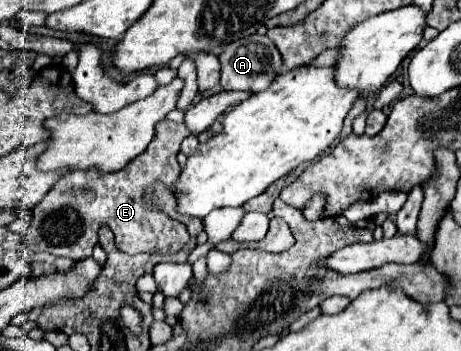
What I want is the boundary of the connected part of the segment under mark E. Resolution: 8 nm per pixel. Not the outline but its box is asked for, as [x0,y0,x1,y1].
[26,119,190,261]

